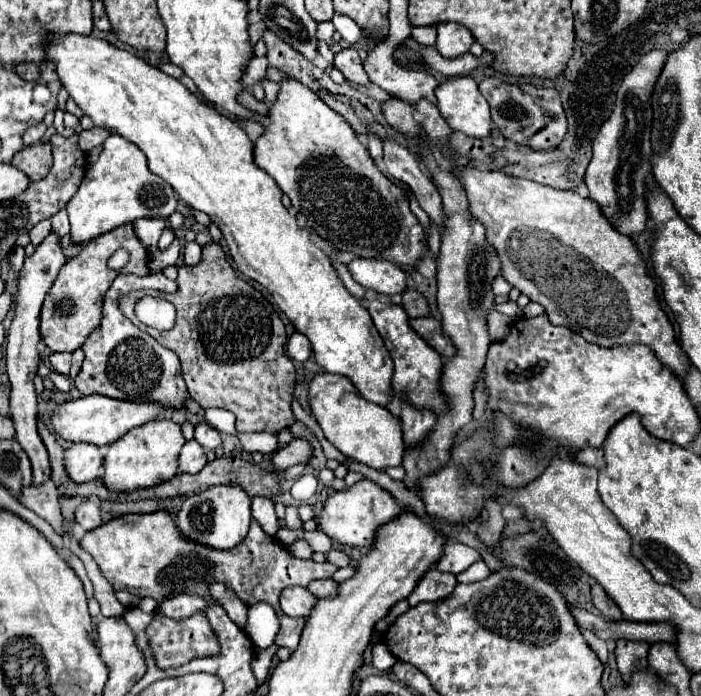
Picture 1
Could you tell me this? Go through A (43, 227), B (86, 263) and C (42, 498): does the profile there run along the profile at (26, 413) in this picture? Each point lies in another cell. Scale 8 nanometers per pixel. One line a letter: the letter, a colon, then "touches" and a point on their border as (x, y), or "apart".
A: touches (43, 239)
B: touches (45, 297)
C: touches (40, 483)

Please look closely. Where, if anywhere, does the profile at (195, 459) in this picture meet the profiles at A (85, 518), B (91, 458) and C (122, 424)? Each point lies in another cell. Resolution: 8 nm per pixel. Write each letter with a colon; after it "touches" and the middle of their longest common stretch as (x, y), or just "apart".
A: apart
B: apart
C: apart

